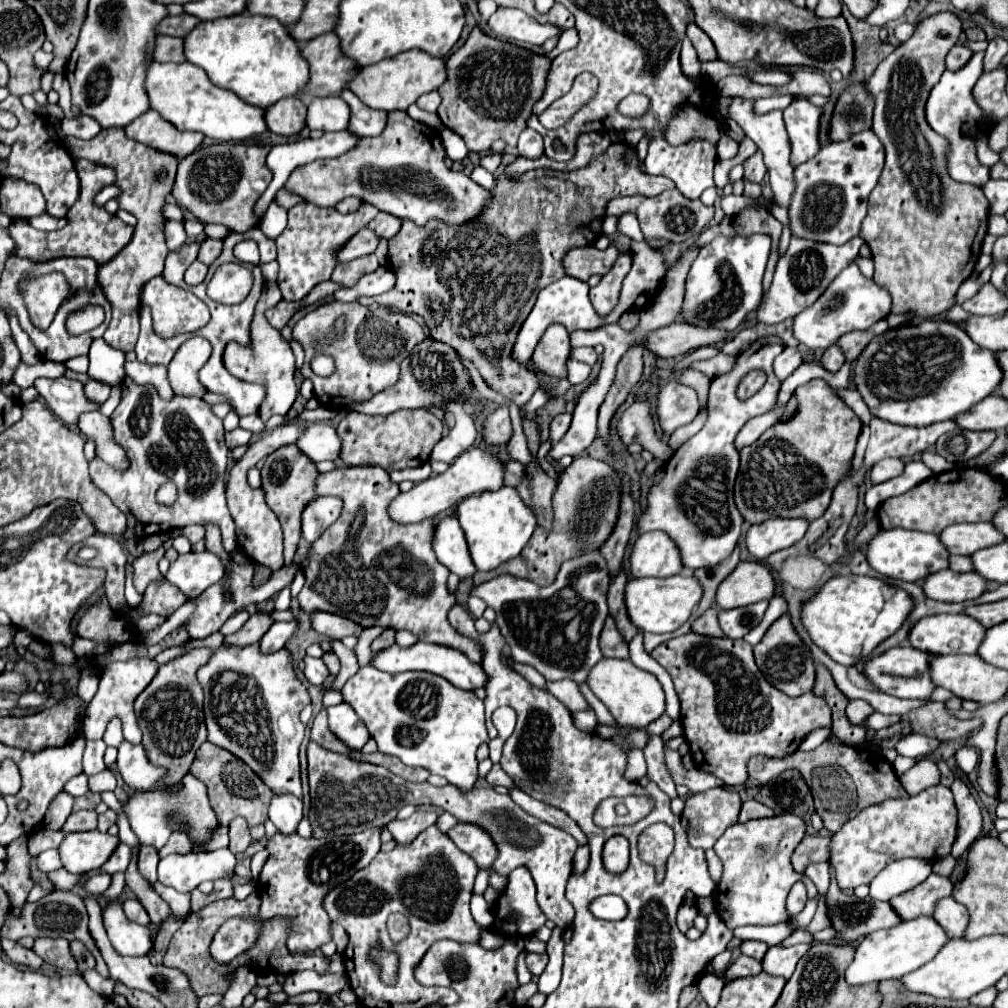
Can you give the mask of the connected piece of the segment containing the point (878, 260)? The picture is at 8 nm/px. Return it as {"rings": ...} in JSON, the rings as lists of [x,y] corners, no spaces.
{"rings":[[[939,11],[931,17],[921,19],[915,33],[907,41],[903,41],[891,55],[887,55],[879,63],[875,73],[865,81],[865,91],[871,93],[875,101],[871,129],[881,139],[887,159],[879,183],[869,197],[869,213],[863,221],[861,237],[869,245],[875,261],[875,283],[887,289],[893,299],[891,313],[911,313],[911,321],[935,319],[955,303],[955,293],[959,285],[973,273],[981,253],[983,237],[987,235],[987,219],[991,209],[987,197],[981,193],[979,187],[957,183],[947,175],[947,167],[943,161],[943,145],[947,145],[947,141],[931,131],[923,113],[927,93],[945,71],[945,55],[957,43],[961,31],[961,15],[955,11]]]}

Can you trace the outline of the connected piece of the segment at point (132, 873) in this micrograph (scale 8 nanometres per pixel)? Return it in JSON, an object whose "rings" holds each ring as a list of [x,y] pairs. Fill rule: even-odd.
{"rings":[[[133,849],[133,861],[125,873],[127,877],[127,885],[131,887],[131,891],[137,895],[139,903],[145,907],[145,911],[151,917],[151,923],[155,925],[157,933],[161,933],[163,923],[169,919],[171,909],[169,905],[151,889],[151,885],[147,881],[143,881],[143,877],[139,877],[139,871],[135,869],[135,857],[137,857],[137,849]]]}

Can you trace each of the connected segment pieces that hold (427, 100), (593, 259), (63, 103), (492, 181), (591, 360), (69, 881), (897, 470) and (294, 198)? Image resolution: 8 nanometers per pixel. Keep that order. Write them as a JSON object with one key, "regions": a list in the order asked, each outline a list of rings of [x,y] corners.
{"regions":[[[[437,91],[425,93],[425,95],[421,95],[421,97],[417,99],[419,109],[423,109],[423,111],[427,111],[427,113],[435,113],[437,107],[439,107],[439,103],[441,103],[441,97],[439,97]]],[[[587,245],[587,249],[573,249],[571,257],[563,261],[563,267],[567,269],[567,275],[587,281],[591,275],[605,275],[617,257],[619,251],[613,245],[607,251],[599,251],[593,245]]],[[[64,73],[54,75],[52,88],[59,93],[58,104],[64,110],[65,116],[68,118],[79,117],[80,114],[72,111],[70,85]]],[[[475,167],[473,173],[471,173],[471,179],[473,179],[477,185],[481,185],[481,187],[485,187],[485,189],[489,189],[489,191],[495,189],[495,185],[497,185],[495,175],[489,173],[489,171],[485,171],[483,167]]],[[[579,347],[579,349],[573,349],[571,351],[571,357],[573,359],[577,359],[577,361],[583,361],[583,363],[587,363],[587,365],[595,365],[597,363],[597,359],[599,359],[599,355],[595,353],[595,349],[591,349],[591,347]]],[[[59,869],[55,873],[49,873],[49,877],[61,887],[61,889],[73,889],[79,883],[79,875],[71,875],[65,869]]],[[[883,459],[873,465],[869,479],[871,479],[871,483],[889,481],[893,477],[899,477],[903,473],[903,467],[905,467],[905,463],[901,459]]],[[[281,189],[281,191],[275,195],[275,203],[279,203],[279,205],[285,207],[285,209],[289,209],[291,205],[295,205],[295,203],[299,203],[299,201],[301,201],[299,195],[289,193],[289,191],[285,191],[285,189]]]]}

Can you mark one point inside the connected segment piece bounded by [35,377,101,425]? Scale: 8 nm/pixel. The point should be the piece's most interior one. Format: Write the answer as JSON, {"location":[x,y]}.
{"location":[66,397]}

